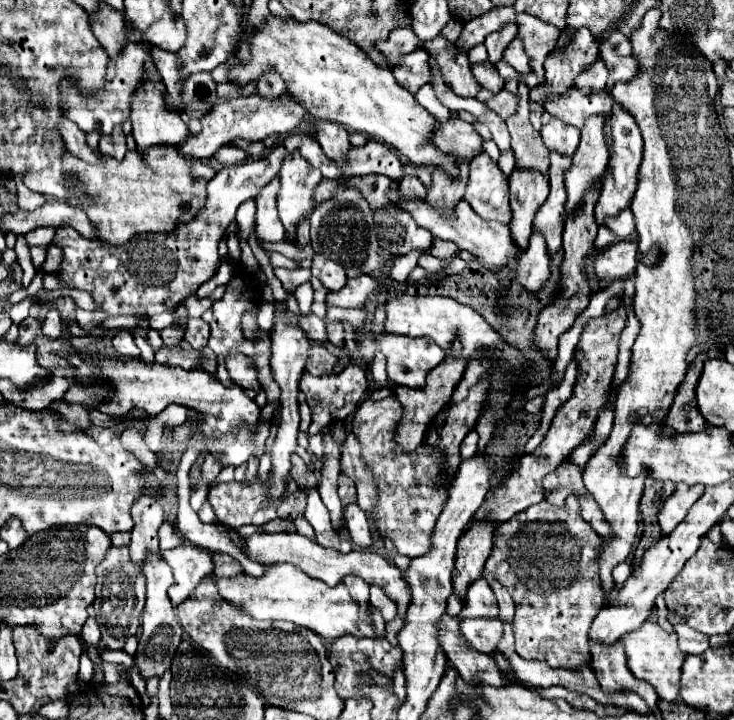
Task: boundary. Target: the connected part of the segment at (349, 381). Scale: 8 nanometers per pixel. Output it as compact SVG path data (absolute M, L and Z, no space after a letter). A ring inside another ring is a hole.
M348 365L340 375L322 377L312 377L304 371L300 379L300 391L306 395L306 403L312 407L312 425L308 433L320 433L332 419L346 419L356 411L356 407L360 405L360 401L364 401L368 393L368 377L366 371L358 365Z

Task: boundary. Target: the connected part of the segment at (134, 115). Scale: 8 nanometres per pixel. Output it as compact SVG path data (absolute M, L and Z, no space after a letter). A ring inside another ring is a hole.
M148 63L148 75L144 75L144 87L140 87L136 95L132 95L132 107L130 107L130 121L134 127L134 139L138 143L140 153L146 153L150 145L160 145L160 143L174 145L176 141L184 141L188 135L188 125L180 115L176 115L176 111L172 111L172 107L164 103L162 91L164 91L164 83L160 83L160 75L156 75L156 67Z

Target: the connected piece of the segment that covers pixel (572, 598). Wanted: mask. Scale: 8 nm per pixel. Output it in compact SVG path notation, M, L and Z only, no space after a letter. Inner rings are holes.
M570 495L562 509L552 507L548 501L532 505L532 511L526 509L498 525L494 531L494 547L486 561L486 571L492 571L516 603L512 629L518 655L524 659L546 661L552 667L580 667L588 663L588 627L600 607L604 607L604 593L598 577L598 545L602 545L602 539L592 531L592 527L588 527L588 523L584 523L578 511L580 505L576 495Z

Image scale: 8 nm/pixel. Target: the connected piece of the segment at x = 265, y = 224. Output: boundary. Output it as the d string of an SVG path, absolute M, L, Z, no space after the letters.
M280 177L272 179L268 187L260 191L256 197L256 235L260 241L284 241L284 225L280 223L276 209L276 191L280 189Z

